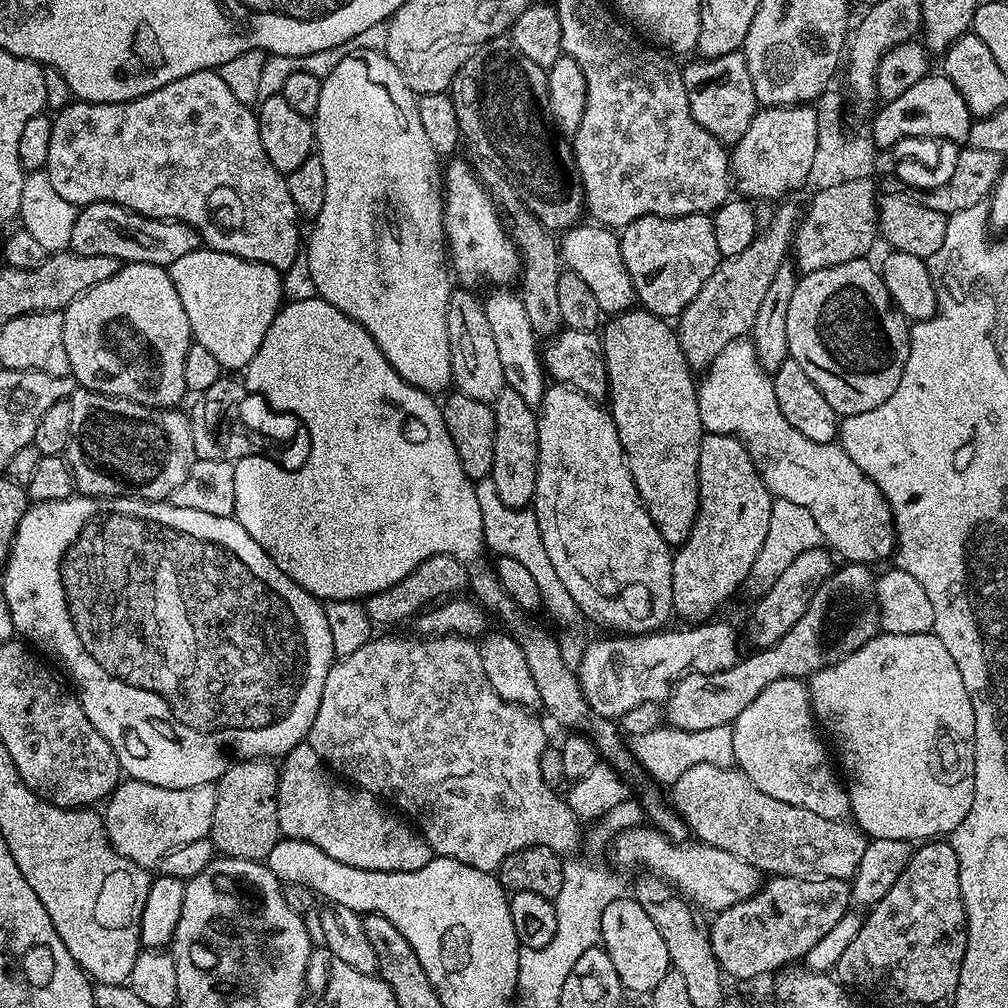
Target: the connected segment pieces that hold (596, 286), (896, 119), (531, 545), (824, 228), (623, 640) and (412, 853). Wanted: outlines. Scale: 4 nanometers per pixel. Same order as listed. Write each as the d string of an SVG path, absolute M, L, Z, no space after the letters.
M581 222L575 228L567 229L559 237L558 251L563 267L578 274L578 278L582 278L582 282L590 286L601 313L626 312L633 307L636 291L630 282L626 264L622 262L620 237L613 229L595 222Z
M929 74L922 78L922 82L914 82L906 94L879 105L876 117L872 120L870 137L877 149L888 150L904 138L911 136L930 136L936 141L953 140L957 146L963 145L970 134L970 126L974 119L972 111L962 102L962 94L943 74Z
M491 477L475 483L475 497L481 509L485 547L495 555L514 558L525 566L538 585L541 607L550 612L558 625L566 628L580 627L584 623L581 608L567 593L566 586L559 580L558 573L547 557L546 546L543 545L542 536L538 531L536 513L530 508L516 509L506 506L498 496L497 487L494 486Z
M871 177L852 179L837 186L817 189L808 210L799 219L792 241L792 256L801 273L826 269L842 262L867 257L879 233L878 195Z
M710 620L707 622L700 622L693 626L688 626L686 630L657 630L653 633L641 633L641 634L624 634L619 638L620 640L592 640L584 648L584 653L580 656L580 668L578 667L578 675L580 677L580 689L582 694L586 698L589 709L595 715L604 716L607 720L616 720L620 718L623 713L626 714L632 711L636 706L642 706L650 702L661 703L667 699L668 693L671 691L671 687L680 680L683 675L688 675L691 672L694 673L720 673L725 672L730 666L736 664L737 660L740 658L740 653L738 653L738 640L736 638L735 630L728 624L724 622L718 622L719 620Z
M297 744L283 757L282 763L278 768L280 781L276 799L281 837L309 840L318 850L330 854L330 858L362 870L413 872L422 870L422 866L432 860L432 847L407 819L385 806L381 797L373 792L349 786L333 775L311 744Z

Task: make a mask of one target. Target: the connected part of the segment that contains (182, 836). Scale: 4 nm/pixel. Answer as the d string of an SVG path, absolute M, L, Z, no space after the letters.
M124 778L103 805L104 828L119 856L151 869L159 865L168 852L205 839L211 833L215 801L216 790L211 784L170 790L150 782Z

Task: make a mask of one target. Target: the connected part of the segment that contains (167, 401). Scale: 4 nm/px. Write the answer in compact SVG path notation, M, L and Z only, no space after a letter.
M124 264L106 282L98 282L63 309L66 355L70 357L70 375L77 385L91 392L133 400L147 408L175 409L188 392L184 363L190 346L194 343L190 318L182 310L182 298L174 290L174 282L167 268L153 264Z

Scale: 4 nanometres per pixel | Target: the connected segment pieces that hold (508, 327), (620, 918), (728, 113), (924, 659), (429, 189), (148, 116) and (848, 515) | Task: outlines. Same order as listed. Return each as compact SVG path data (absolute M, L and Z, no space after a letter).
M500 286L489 296L483 297L486 319L490 321L490 331L494 334L494 342L498 349L498 358L502 362L504 383L514 394L519 394L527 404L539 405L544 397L546 373L542 359L542 348L534 326L530 326L530 317L526 314L526 306L522 306L519 295L507 287Z
M621 894L617 900L610 902L610 906L606 906L606 910L602 910L600 944L610 962L614 962L614 970L618 970L620 985L629 993L651 994L654 986L658 986L658 981L670 970L666 942L662 942L658 926L654 926L650 914L646 914L646 910L642 910L631 895Z
M743 51L696 58L693 64L685 63L682 71L686 98L690 102L690 114L694 114L694 122L698 122L702 130L709 132L715 140L725 146L738 143L742 134L750 130L750 122L758 110Z
M881 631L850 655L819 668L807 677L806 683L808 696L812 700L812 715L826 736L828 731L827 739L836 743L836 752L852 779L852 784L847 785L850 812L853 817L856 815L855 823L865 836L871 839L928 842L933 838L947 837L960 825L974 802L974 706L970 706L970 694L966 694L966 685L962 682L962 674L958 674L958 666L954 666L954 658L950 658L946 646L942 646L935 632L902 634Z
M349 51L346 58L342 58L342 62L338 62L338 66L334 66L334 70L330 70L328 76L322 79L322 94L318 98L318 110L314 117L314 127L316 129L316 147L322 166L326 169L326 198L322 201L322 210L314 218L316 224L312 228L312 233L306 236L306 255L309 260L309 268L311 277L314 278L314 284L317 287L316 295L321 300L330 302L330 306L334 306L338 310L342 310L342 314L346 314L350 318L354 318L354 322L358 322L370 334L370 338L374 338L374 342L378 342L378 350L382 350L382 354L386 358L386 362L390 362L390 366L394 366L394 370L406 382L410 382L416 388L420 388L423 392L429 394L443 393L444 387L452 384L452 359L450 358L450 338L446 330L446 306L450 302L450 294L454 291L454 280L450 275L450 260L446 255L446 241L444 238L444 178L442 175L442 160L436 157L436 148L433 137L424 133L422 122L418 118L418 106L416 105L418 96L412 91L412 88L406 82L406 78L402 78L402 74L398 70L398 66L394 66L394 62L388 60L387 55L383 51L379 52L353 52Z
M216 70L186 74L186 78L178 78L142 98L134 98L125 104L88 104L84 100L76 100L68 107L59 109L52 122L46 171L54 190L58 190L58 194L62 194L66 202L83 206L96 204L101 200L136 216L149 216L155 220L176 220L179 224L188 224L200 235L201 241L215 252L234 254L256 264L269 264L271 268L277 270L287 269L302 252L302 232L300 236L299 224L301 221L294 206L294 198L290 198L285 173L274 170L270 158L266 158L266 150L262 150L256 112L234 96L233 91L226 86L226 82Z
M745 338L730 342L718 358L699 377L696 397L698 398L698 414L705 433L737 436L746 446L762 482L777 500L794 502L802 506L814 518L823 543L841 561L850 564L866 564L876 566L879 560L893 555L896 543L896 526L892 523L892 510L887 500L880 493L875 479L871 475L864 476L856 460L848 452L839 448L839 443L819 444L810 442L786 422L782 410L778 410L778 402L774 398L772 378L758 362L751 339Z

